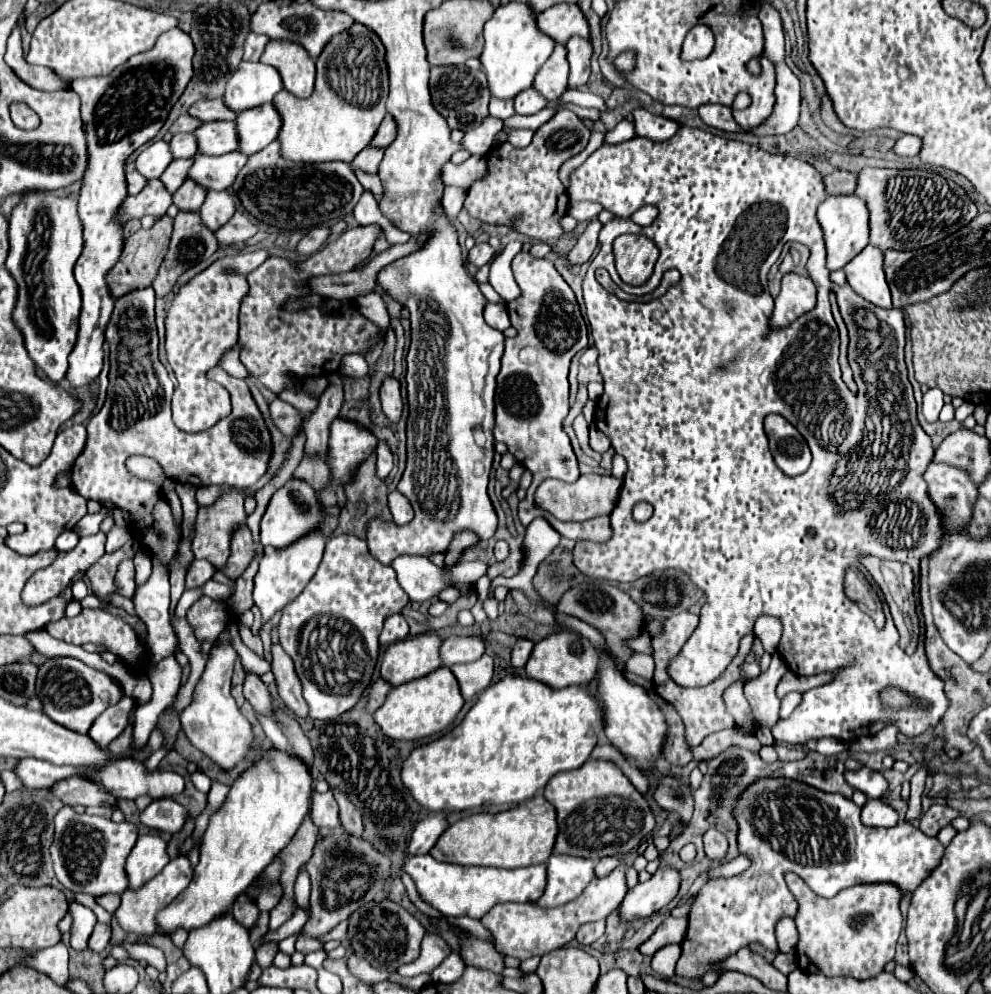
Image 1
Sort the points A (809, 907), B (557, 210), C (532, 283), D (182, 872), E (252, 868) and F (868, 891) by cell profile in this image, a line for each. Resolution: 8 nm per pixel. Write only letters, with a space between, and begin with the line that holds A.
A F
B
C
D
E

